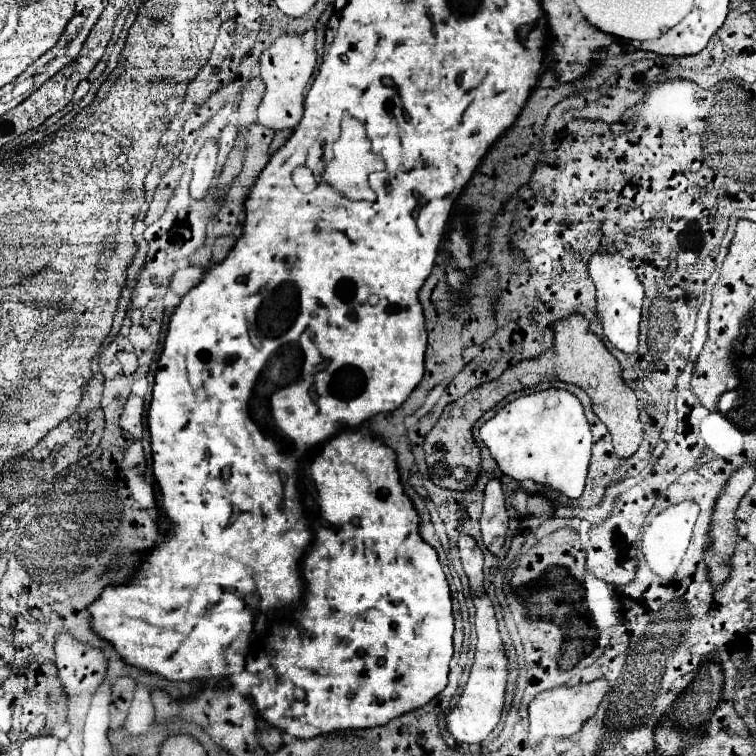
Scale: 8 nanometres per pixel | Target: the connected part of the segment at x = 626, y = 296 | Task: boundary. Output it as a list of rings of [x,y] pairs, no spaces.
[[[615,249],[613,253],[595,251],[589,259],[589,275],[597,287],[597,315],[603,321],[603,333],[611,345],[623,353],[635,353],[639,343],[639,323],[643,305],[643,283],[631,269],[631,263]]]

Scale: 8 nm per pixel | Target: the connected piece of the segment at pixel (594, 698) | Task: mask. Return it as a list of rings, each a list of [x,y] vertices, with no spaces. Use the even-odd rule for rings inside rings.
[[[597,679],[585,685],[577,687],[555,687],[549,691],[539,693],[531,703],[529,703],[529,737],[535,739],[535,743],[543,737],[571,737],[575,735],[587,719],[591,719],[603,701],[605,693],[609,691],[609,685],[605,679]]]

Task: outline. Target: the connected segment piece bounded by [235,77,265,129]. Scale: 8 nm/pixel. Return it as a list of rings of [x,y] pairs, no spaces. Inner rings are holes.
[[[257,77],[257,79],[251,79],[243,91],[243,97],[241,97],[241,103],[239,103],[239,121],[237,121],[237,129],[247,129],[251,127],[255,121],[257,121],[257,107],[261,103],[261,97],[265,93],[265,83]]]

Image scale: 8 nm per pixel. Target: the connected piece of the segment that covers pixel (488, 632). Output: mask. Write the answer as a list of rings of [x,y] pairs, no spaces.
[[[459,535],[459,557],[463,563],[463,571],[469,577],[473,603],[475,603],[475,627],[477,627],[477,653],[471,667],[469,681],[465,691],[459,699],[459,705],[447,715],[447,729],[459,743],[481,743],[487,735],[497,727],[505,703],[505,689],[509,677],[509,657],[505,653],[505,643],[497,629],[495,609],[491,599],[485,593],[485,579],[483,579],[483,551],[477,547],[475,539],[469,535]]]

